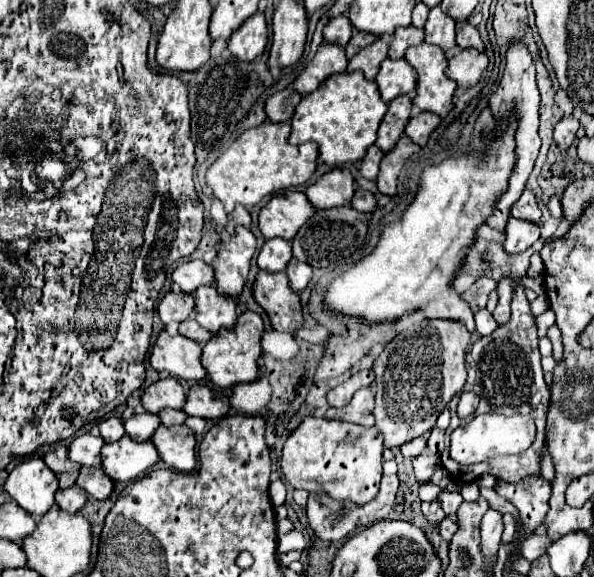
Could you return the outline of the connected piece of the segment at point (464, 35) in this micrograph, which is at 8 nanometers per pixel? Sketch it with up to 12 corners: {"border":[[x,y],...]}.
{"border":[[457,23],[457,45],[461,49],[483,49],[477,27]]}

